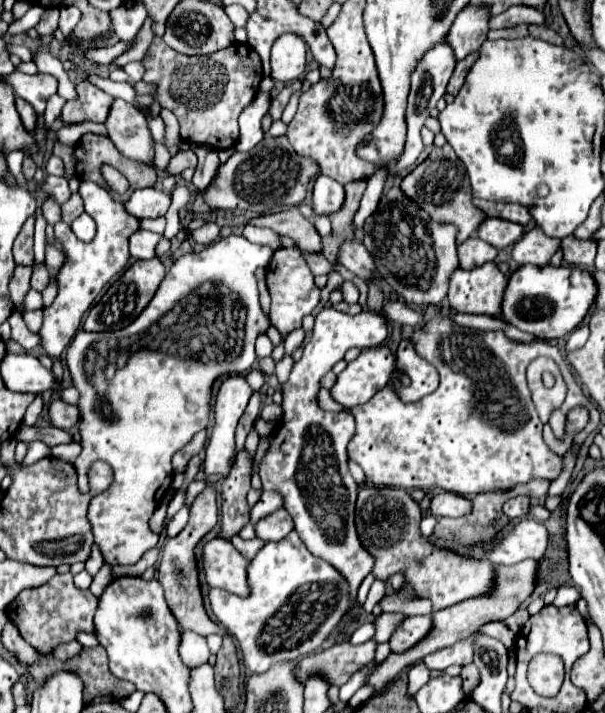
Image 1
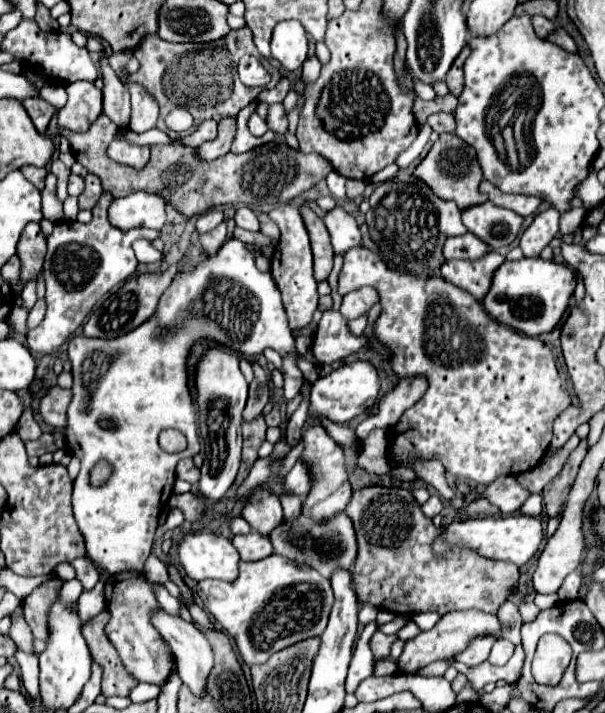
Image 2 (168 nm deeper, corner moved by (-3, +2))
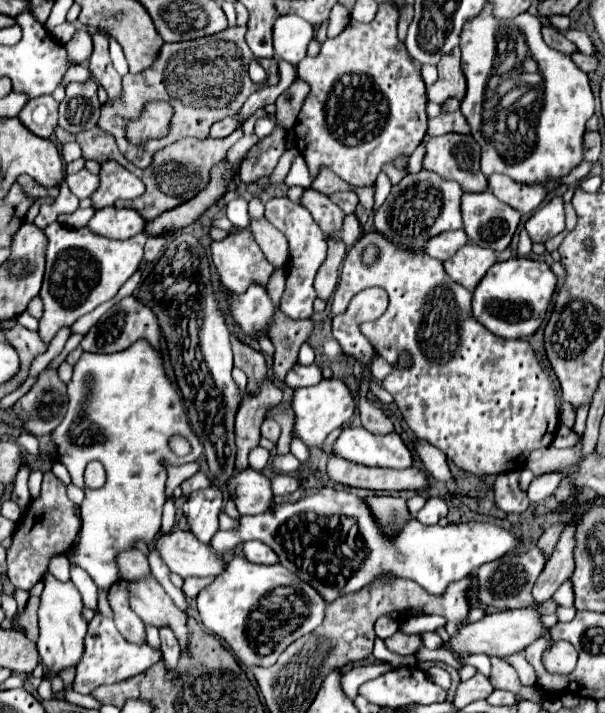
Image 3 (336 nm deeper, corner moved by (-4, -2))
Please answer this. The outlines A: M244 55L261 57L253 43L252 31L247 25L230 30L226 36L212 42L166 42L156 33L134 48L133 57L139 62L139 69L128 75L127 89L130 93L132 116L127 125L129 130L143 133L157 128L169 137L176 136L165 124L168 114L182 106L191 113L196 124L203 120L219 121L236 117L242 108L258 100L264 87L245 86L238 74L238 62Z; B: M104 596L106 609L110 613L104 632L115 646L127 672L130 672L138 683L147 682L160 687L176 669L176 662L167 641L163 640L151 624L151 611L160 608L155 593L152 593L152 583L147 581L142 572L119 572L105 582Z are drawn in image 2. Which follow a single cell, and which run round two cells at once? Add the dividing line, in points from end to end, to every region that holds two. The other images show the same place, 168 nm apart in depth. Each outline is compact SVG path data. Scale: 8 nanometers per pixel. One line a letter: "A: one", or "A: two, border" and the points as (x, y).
A: two, border (127, 83), (138, 83), (157, 104), (158, 116), (155, 123), (156, 126)
B: one

